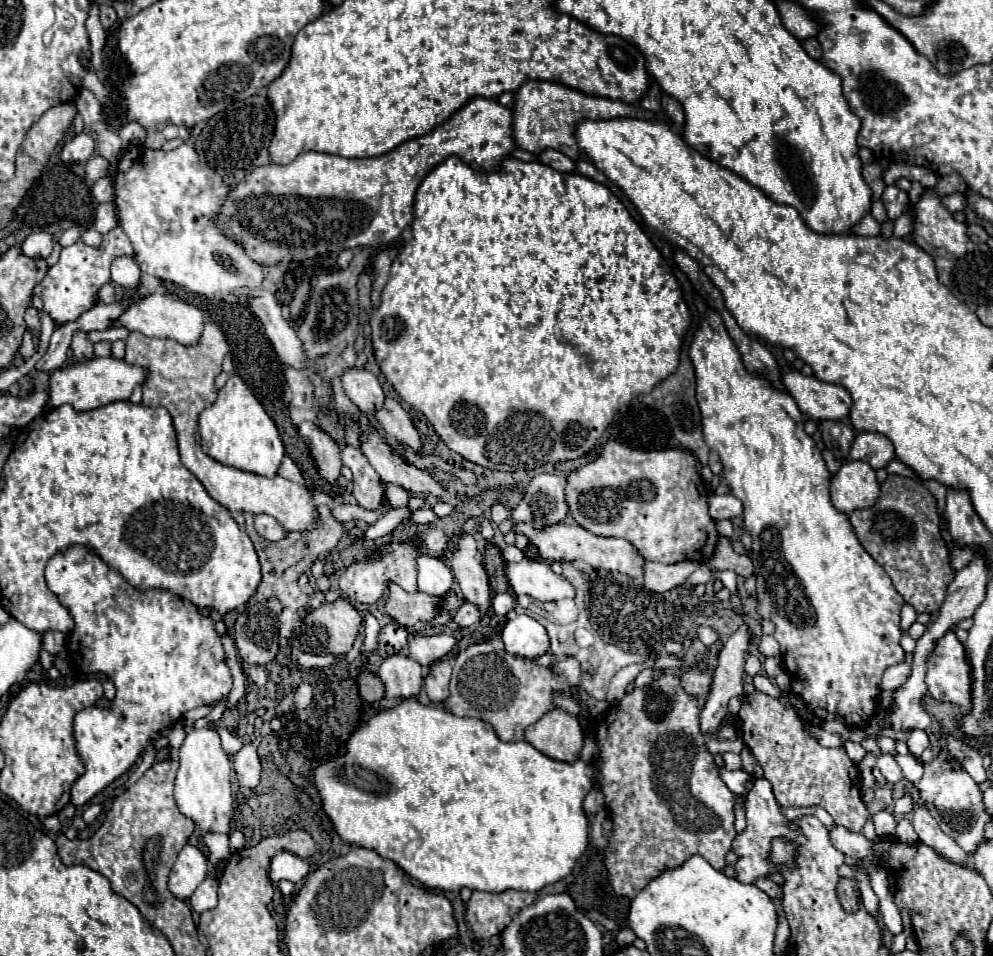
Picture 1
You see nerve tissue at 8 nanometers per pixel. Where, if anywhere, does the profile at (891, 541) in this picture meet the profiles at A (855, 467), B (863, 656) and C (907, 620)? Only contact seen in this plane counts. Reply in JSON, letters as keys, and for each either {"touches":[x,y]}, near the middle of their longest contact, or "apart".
{"A":{"touches":[870,505]},"B":{"touches":[875,560]},"C":{"touches":[912,606]}}

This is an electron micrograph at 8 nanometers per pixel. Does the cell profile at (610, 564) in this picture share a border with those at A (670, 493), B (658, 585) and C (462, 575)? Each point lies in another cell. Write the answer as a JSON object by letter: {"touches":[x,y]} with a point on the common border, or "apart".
{"A":{"touches":[612,536]},"B":{"touches":[643,570]},"C":"apart"}

